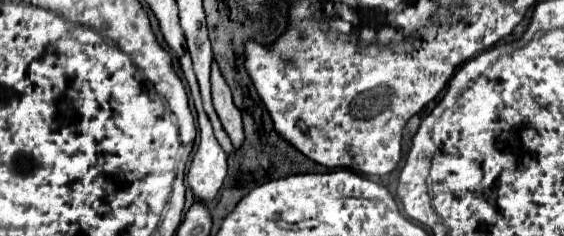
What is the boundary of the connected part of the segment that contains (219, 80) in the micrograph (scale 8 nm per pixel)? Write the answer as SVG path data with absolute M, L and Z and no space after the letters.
M212 63L212 99L214 99L214 109L224 125L224 131L228 133L232 141L232 147L240 149L244 143L242 117L240 117L240 111L236 111L236 105L232 103L230 87L226 85L224 77L220 75L216 63Z

